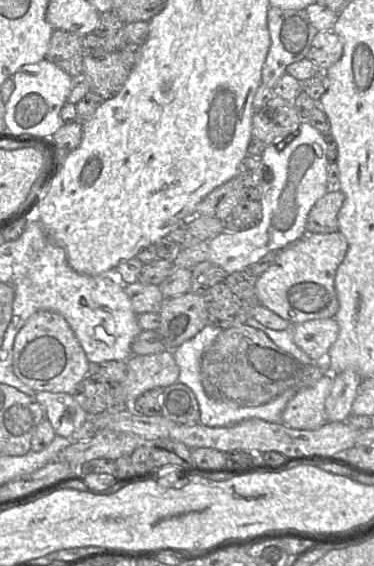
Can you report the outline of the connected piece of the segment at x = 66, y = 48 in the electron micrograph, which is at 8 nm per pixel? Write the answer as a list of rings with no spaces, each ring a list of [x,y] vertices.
[[[54,30],[45,59],[54,63],[71,77],[83,74],[84,50],[80,37],[64,30]]]

